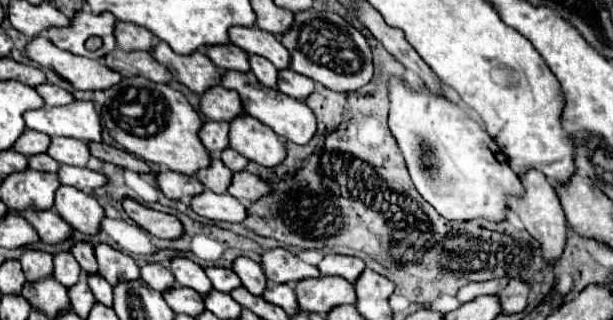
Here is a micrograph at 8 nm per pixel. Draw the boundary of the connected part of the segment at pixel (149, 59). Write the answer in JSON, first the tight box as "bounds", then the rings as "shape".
{"bounds":[103,48,173,84],"shape":[[[115,48],[113,52],[109,52],[109,56],[103,58],[103,62],[121,72],[123,76],[145,76],[153,82],[159,82],[159,84],[169,84],[173,80],[171,72],[159,64],[149,52],[121,52],[119,48]]]}

